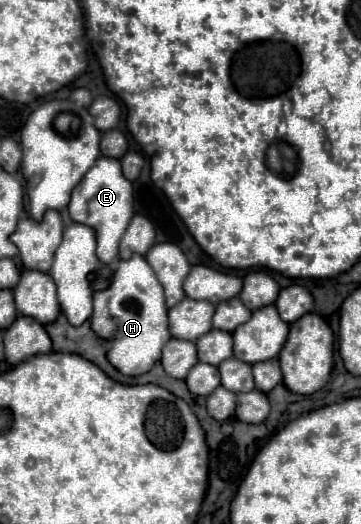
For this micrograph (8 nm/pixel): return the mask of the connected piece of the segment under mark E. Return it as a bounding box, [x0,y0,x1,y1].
[68,157,134,265]

